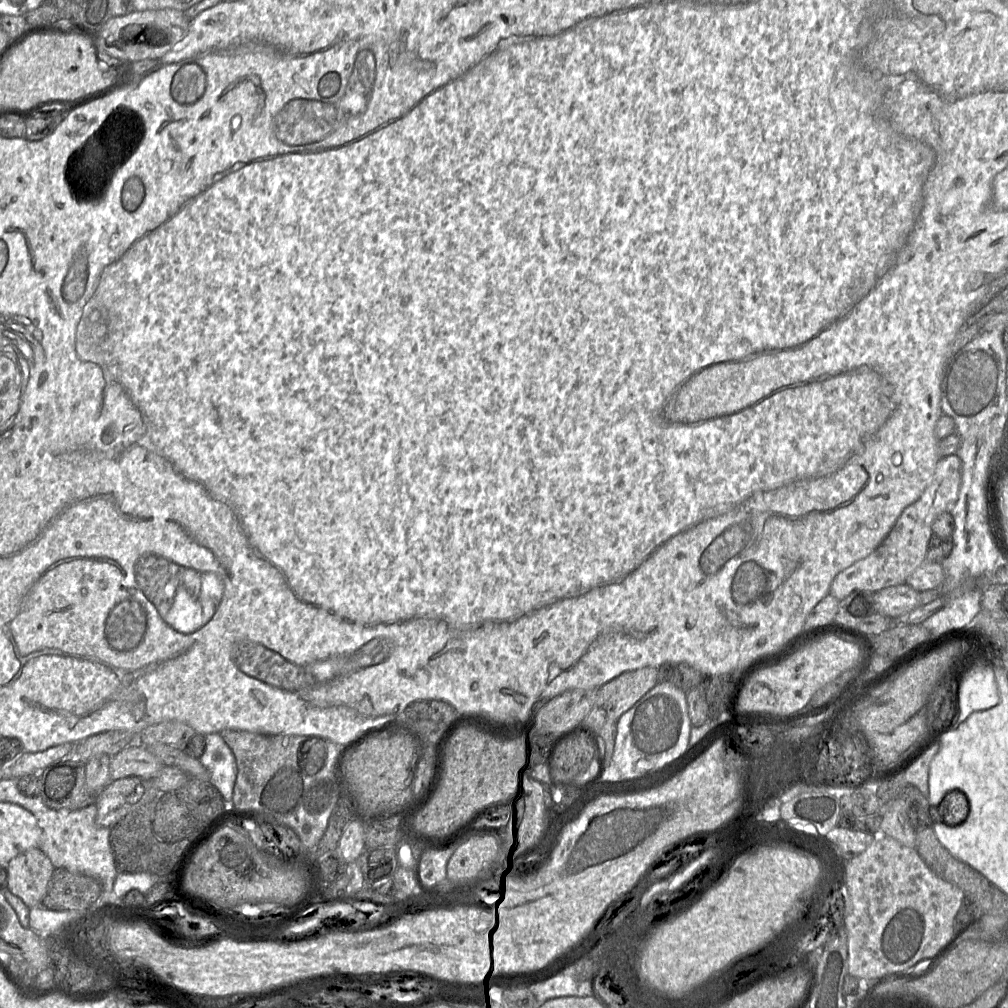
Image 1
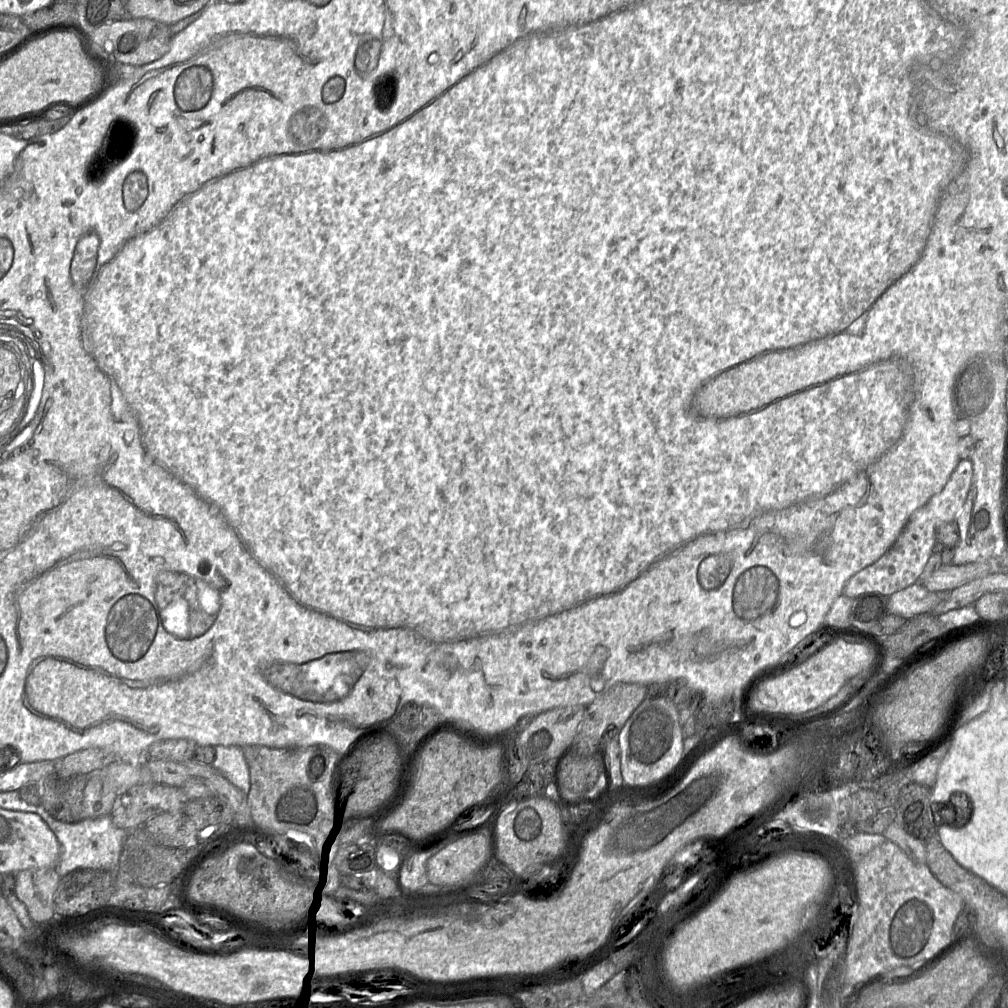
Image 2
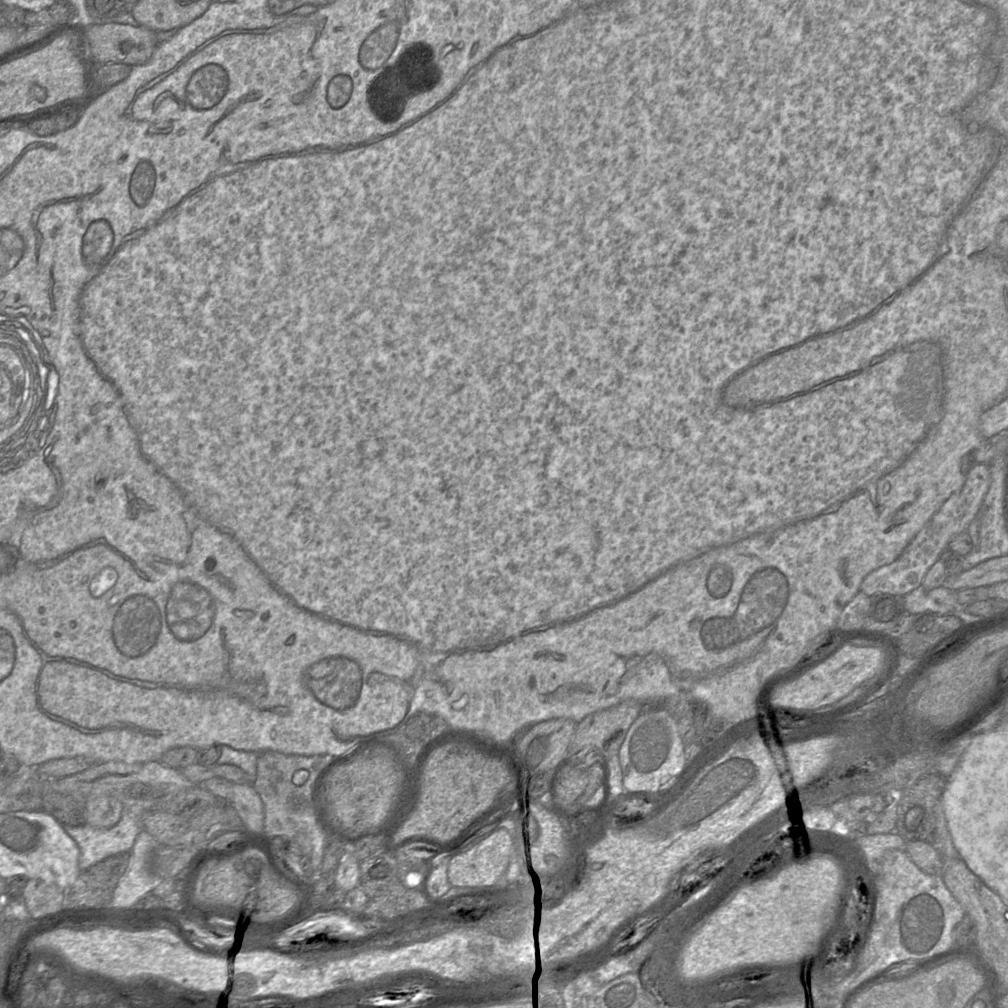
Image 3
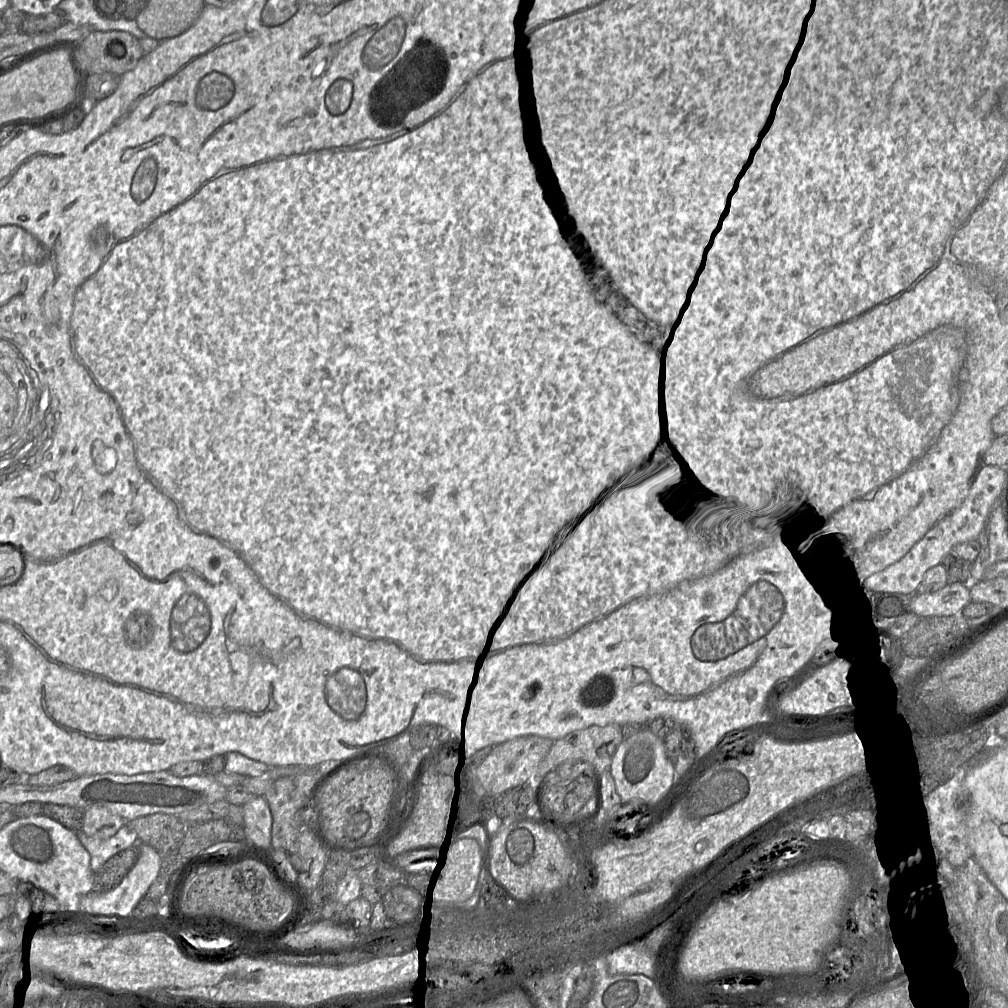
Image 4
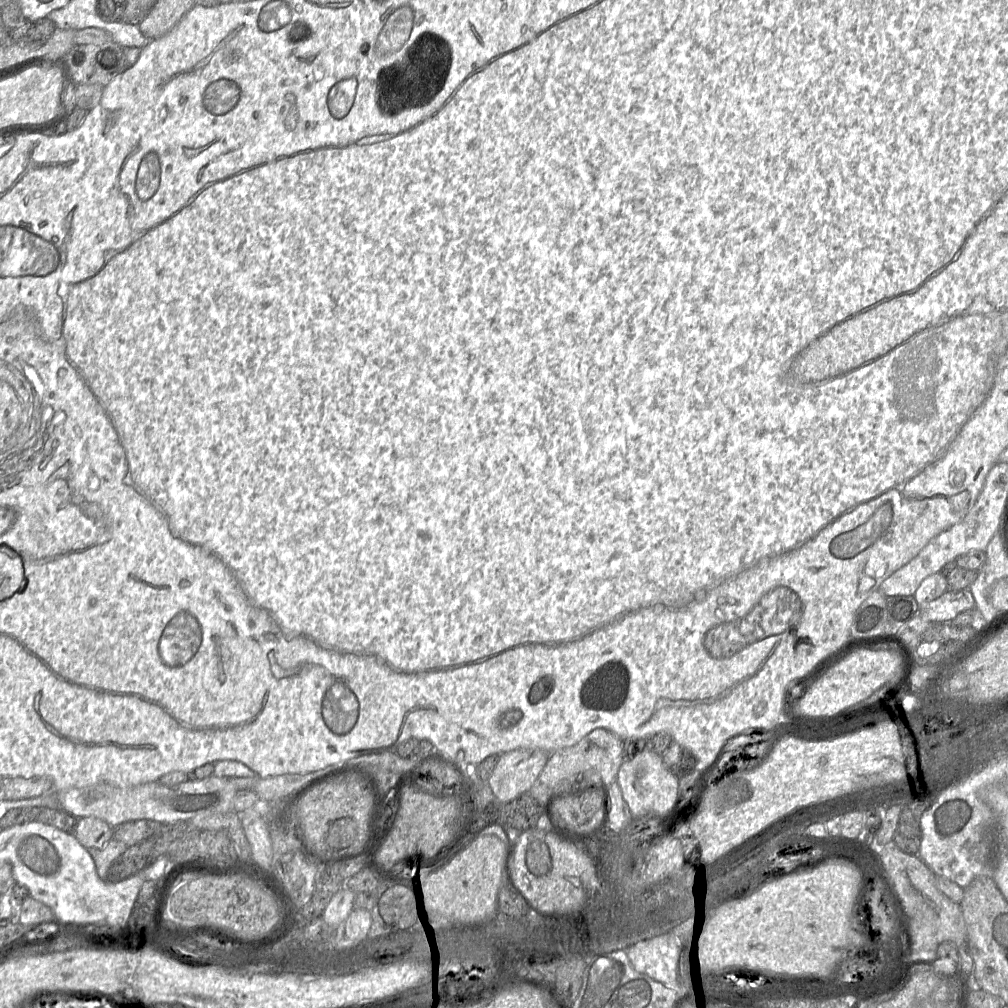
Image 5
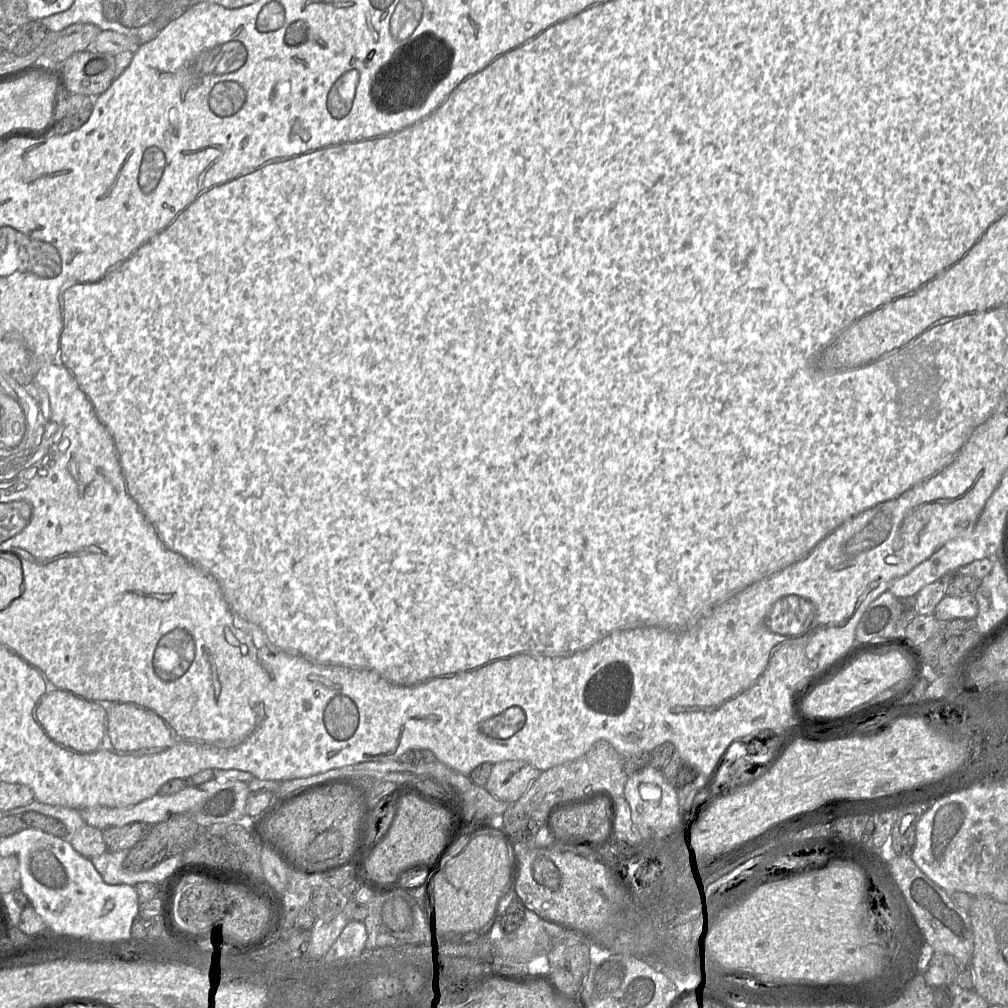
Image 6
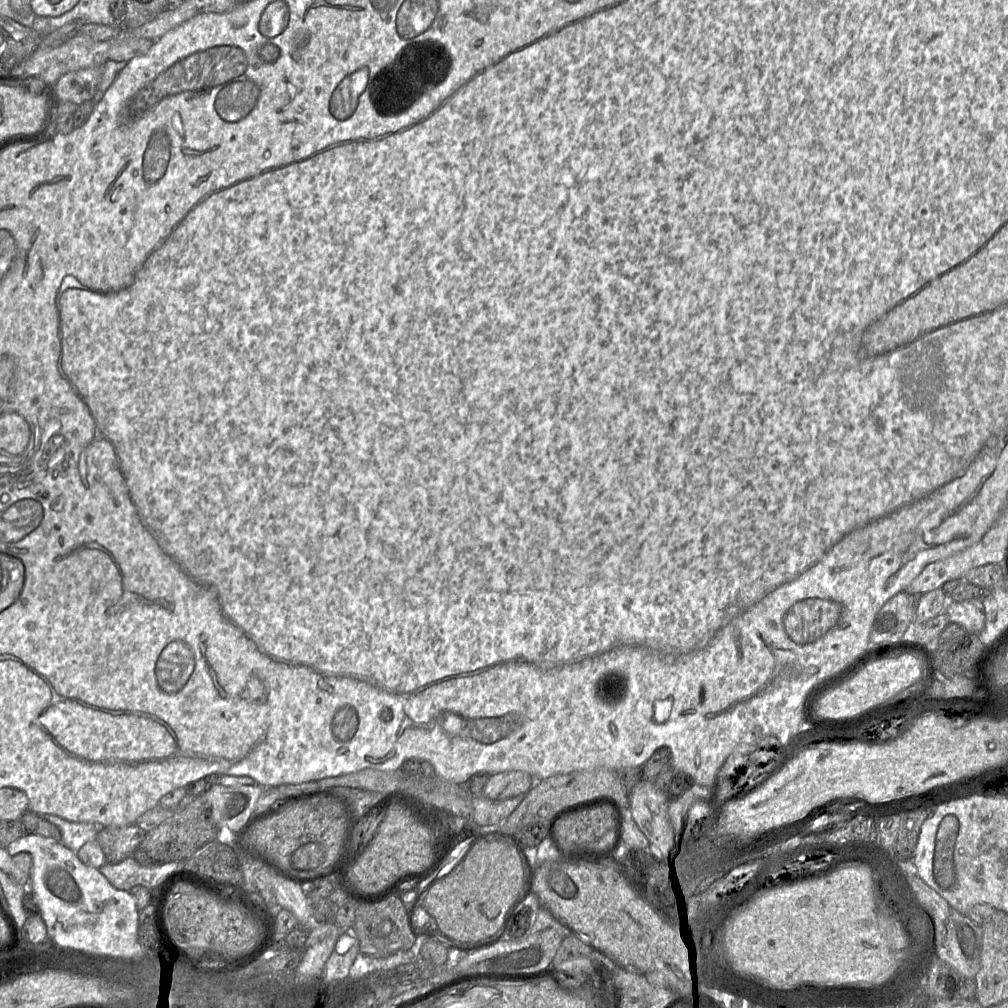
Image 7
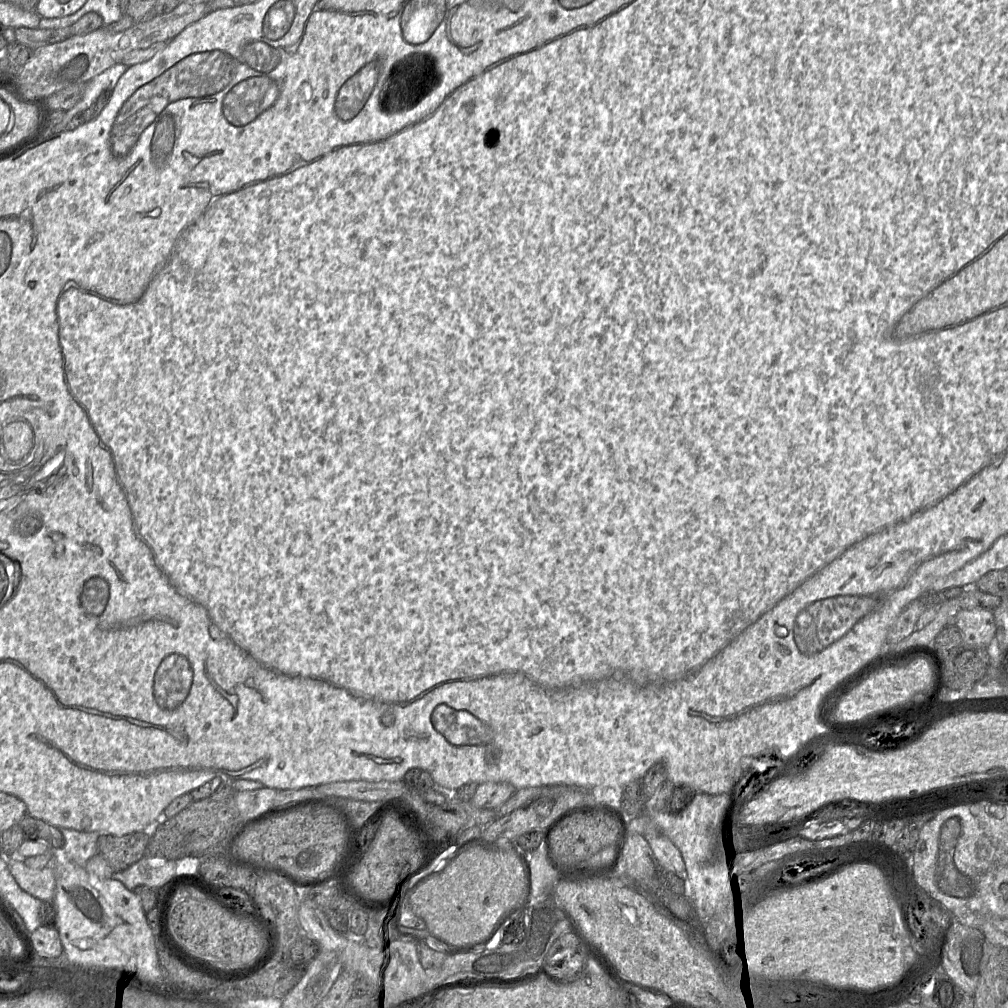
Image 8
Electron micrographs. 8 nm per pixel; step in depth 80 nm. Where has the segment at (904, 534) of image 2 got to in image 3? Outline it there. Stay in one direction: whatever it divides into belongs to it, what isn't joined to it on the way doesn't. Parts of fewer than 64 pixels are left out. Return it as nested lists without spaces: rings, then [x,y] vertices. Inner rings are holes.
[[[974,463],[967,472],[963,487],[943,503],[895,561],[875,569],[863,579],[860,592],[870,597],[878,594],[905,596],[918,588],[931,566],[939,558],[946,556],[948,544],[952,538],[967,530],[980,509],[990,481],[988,464]]]

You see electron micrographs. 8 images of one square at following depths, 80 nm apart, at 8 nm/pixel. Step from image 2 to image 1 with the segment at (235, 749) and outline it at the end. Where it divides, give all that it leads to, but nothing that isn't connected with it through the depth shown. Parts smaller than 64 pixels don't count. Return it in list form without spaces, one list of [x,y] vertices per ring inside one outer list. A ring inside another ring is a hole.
[[[220,733],[205,735],[205,750],[199,761],[209,771],[209,782],[226,803],[231,803],[237,775],[235,756]]]

